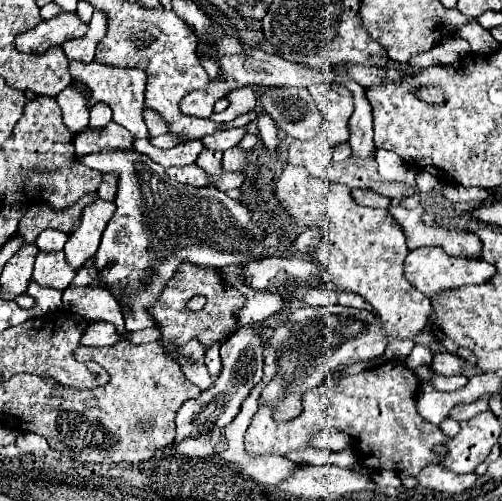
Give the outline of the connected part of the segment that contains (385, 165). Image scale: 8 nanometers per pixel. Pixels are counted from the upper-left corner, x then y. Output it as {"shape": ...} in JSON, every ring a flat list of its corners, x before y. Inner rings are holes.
{"shape":[[375,150,375,162,383,180,415,186,413,166,407,166,407,162,403,162,397,154,391,154,389,150]]}

